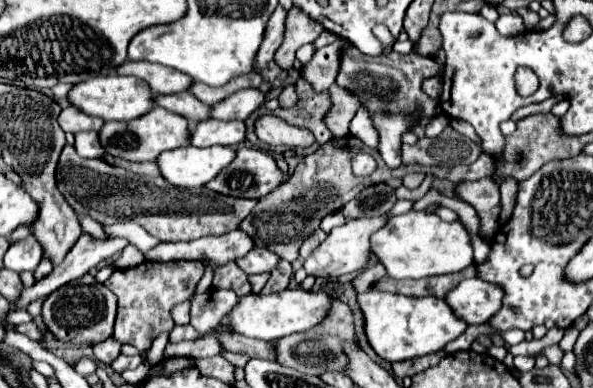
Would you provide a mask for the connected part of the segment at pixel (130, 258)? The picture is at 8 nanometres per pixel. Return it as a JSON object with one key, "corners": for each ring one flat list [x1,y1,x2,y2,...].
{"corners":[[128,244,117,259,111,262,114,269,135,267,145,260,144,255,134,245]]}

